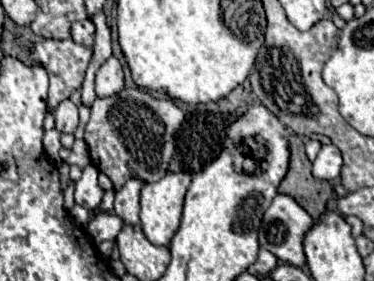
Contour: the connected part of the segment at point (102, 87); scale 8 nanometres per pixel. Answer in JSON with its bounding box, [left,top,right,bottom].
[96,57,124,97]

